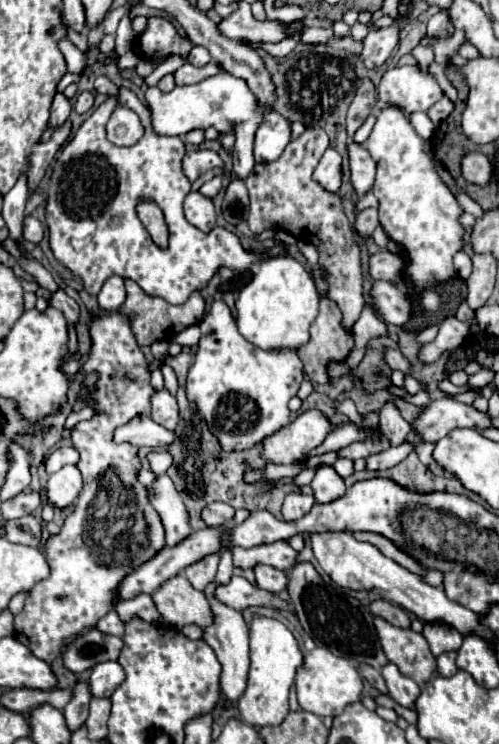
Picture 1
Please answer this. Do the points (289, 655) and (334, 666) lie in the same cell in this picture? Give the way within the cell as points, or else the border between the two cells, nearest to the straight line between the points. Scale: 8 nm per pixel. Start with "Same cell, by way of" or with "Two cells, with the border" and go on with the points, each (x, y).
Two cells, with the border (294, 686), (295, 676), (297, 670), (302, 666), (304, 653)

